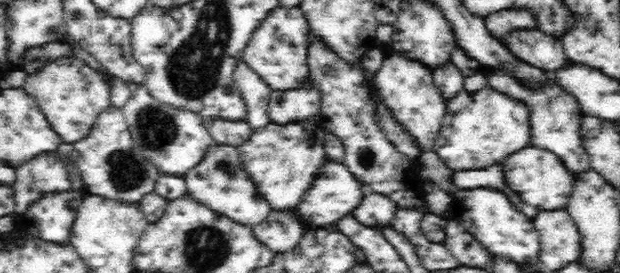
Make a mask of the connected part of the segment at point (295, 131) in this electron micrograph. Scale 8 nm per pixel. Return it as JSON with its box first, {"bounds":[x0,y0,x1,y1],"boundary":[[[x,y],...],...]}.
{"bounds":[238,116,328,210],"boundary":[[[316,116],[288,124],[270,121],[262,128],[254,130],[252,136],[238,150],[242,153],[246,171],[256,181],[262,196],[270,201],[273,209],[282,210],[295,208],[314,186],[320,168],[328,162],[324,142],[326,130],[321,118]]]}

